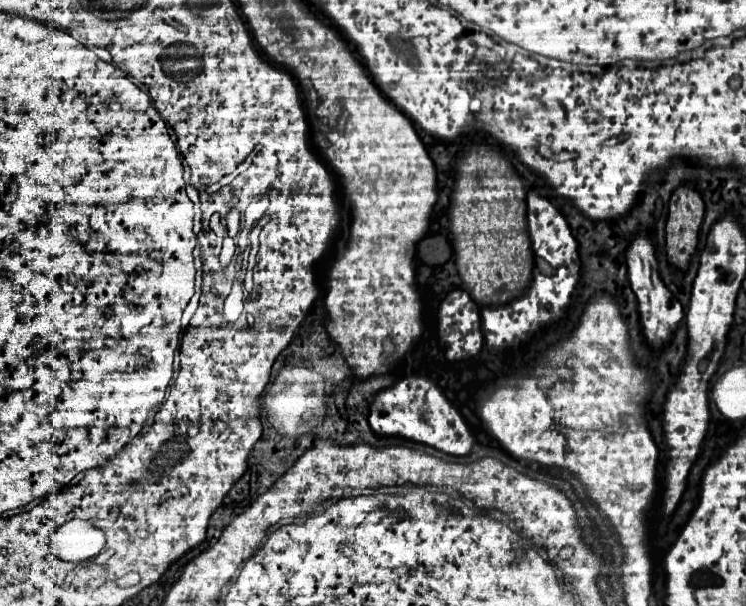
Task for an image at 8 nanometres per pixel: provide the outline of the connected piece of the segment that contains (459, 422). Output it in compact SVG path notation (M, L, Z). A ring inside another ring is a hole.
M411 373L399 379L395 385L381 389L369 407L369 425L377 435L405 437L417 443L431 445L449 455L467 455L473 445L469 427L459 411L447 401L441 389L425 375Z

